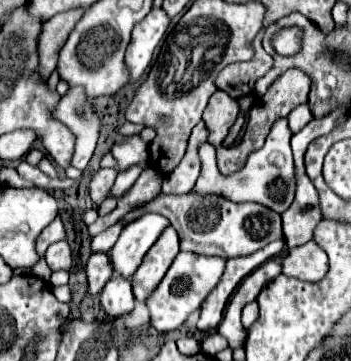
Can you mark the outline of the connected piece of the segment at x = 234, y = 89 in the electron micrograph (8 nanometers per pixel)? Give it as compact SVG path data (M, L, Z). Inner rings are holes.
M259 32L257 38L253 40L255 56L249 62L229 64L227 68L221 70L221 74L215 80L219 90L227 92L233 98L241 98L253 92L257 78L261 78L261 74L265 74L273 64L273 58L261 46L261 38L263 38L263 32Z

